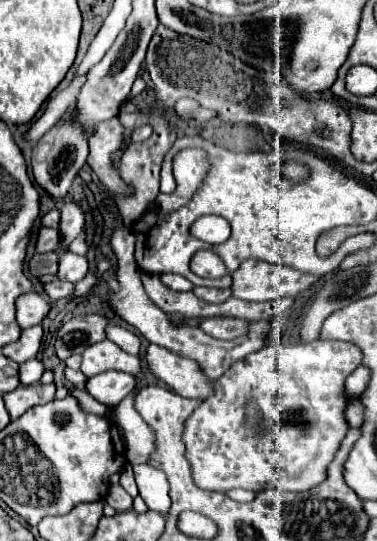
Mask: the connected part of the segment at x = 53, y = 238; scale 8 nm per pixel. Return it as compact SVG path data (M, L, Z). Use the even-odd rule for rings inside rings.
M41 228L37 238L37 252L53 252L63 244L63 236L59 236L59 228Z

